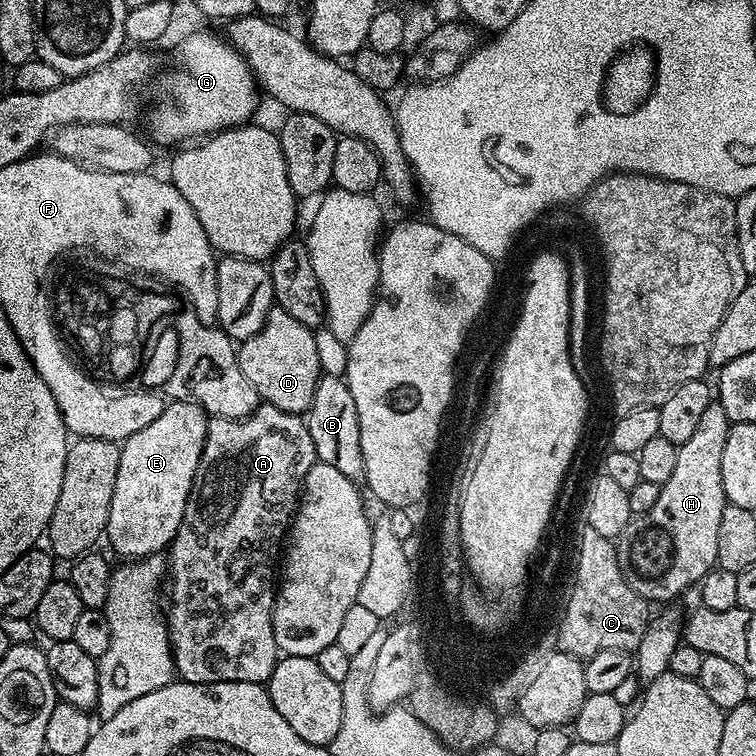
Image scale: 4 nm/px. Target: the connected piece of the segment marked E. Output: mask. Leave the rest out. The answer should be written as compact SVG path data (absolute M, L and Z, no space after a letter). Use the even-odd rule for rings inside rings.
M192 400L174 402L167 410L162 410L146 430L130 434L120 444L118 478L114 478L114 498L110 498L110 518L106 529L106 540L125 561L143 560L146 556L163 553L178 534L182 514L186 510L188 495L202 458L202 446L206 442L209 415Z

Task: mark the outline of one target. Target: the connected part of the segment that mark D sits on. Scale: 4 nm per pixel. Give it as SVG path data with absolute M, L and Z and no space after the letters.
M274 306L262 330L258 330L258 334L239 345L236 353L238 366L242 366L246 382L254 386L263 403L278 406L278 410L307 413L308 407L314 402L314 390L322 375L316 335L313 329L302 326L302 322L297 322L295 318L290 318L286 310Z

